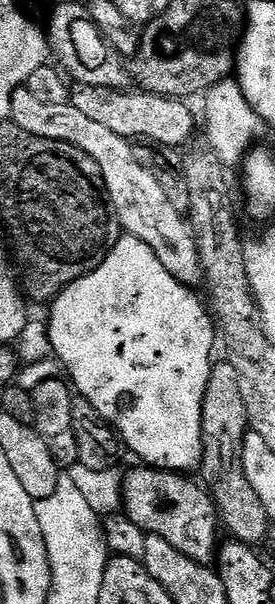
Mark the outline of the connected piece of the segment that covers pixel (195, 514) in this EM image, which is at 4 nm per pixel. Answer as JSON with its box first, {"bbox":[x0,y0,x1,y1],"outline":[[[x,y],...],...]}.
{"bbox":[122,467,221,565],"outline":[[[138,467],[122,477],[122,511],[147,536],[165,538],[165,542],[169,542],[169,546],[173,546],[173,550],[181,550],[181,554],[193,558],[199,564],[214,565],[217,560],[217,549],[221,544],[221,539],[219,540],[221,521],[219,510],[215,501],[212,500],[210,492],[202,483],[194,484],[190,480],[192,478],[190,475],[166,472],[163,468]]]}

